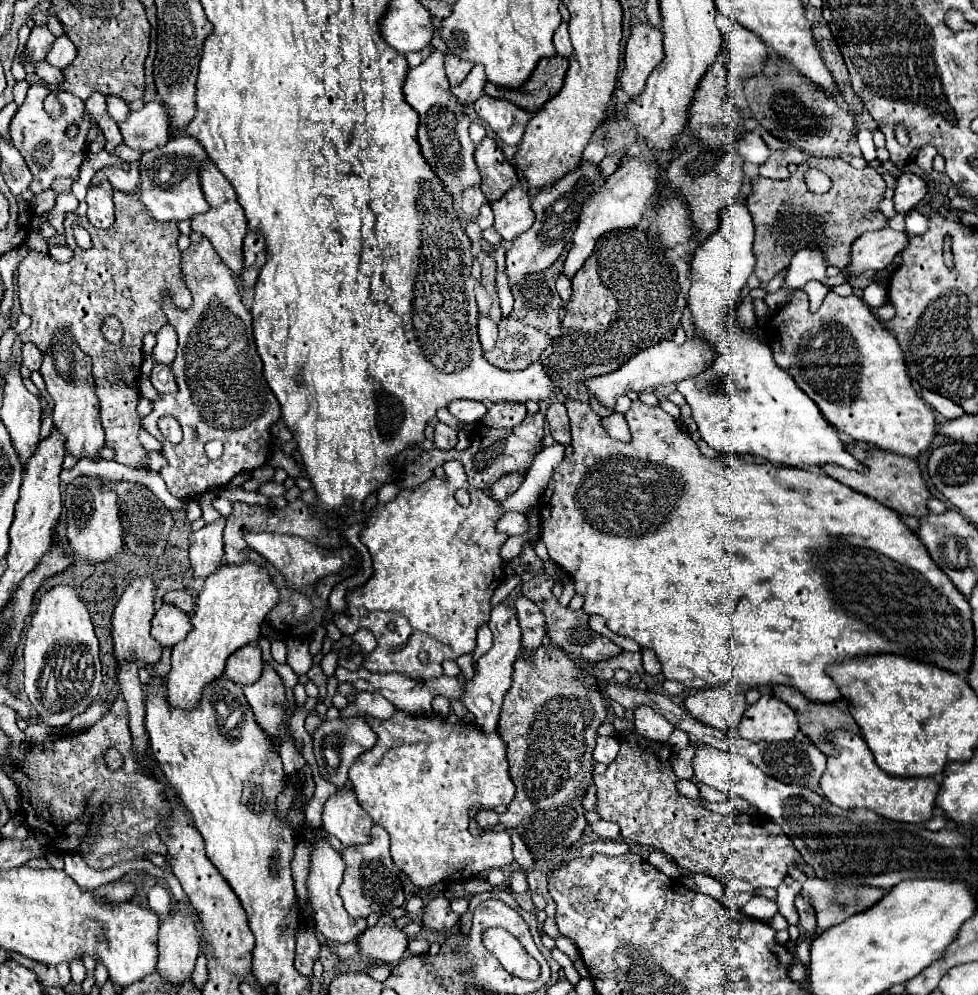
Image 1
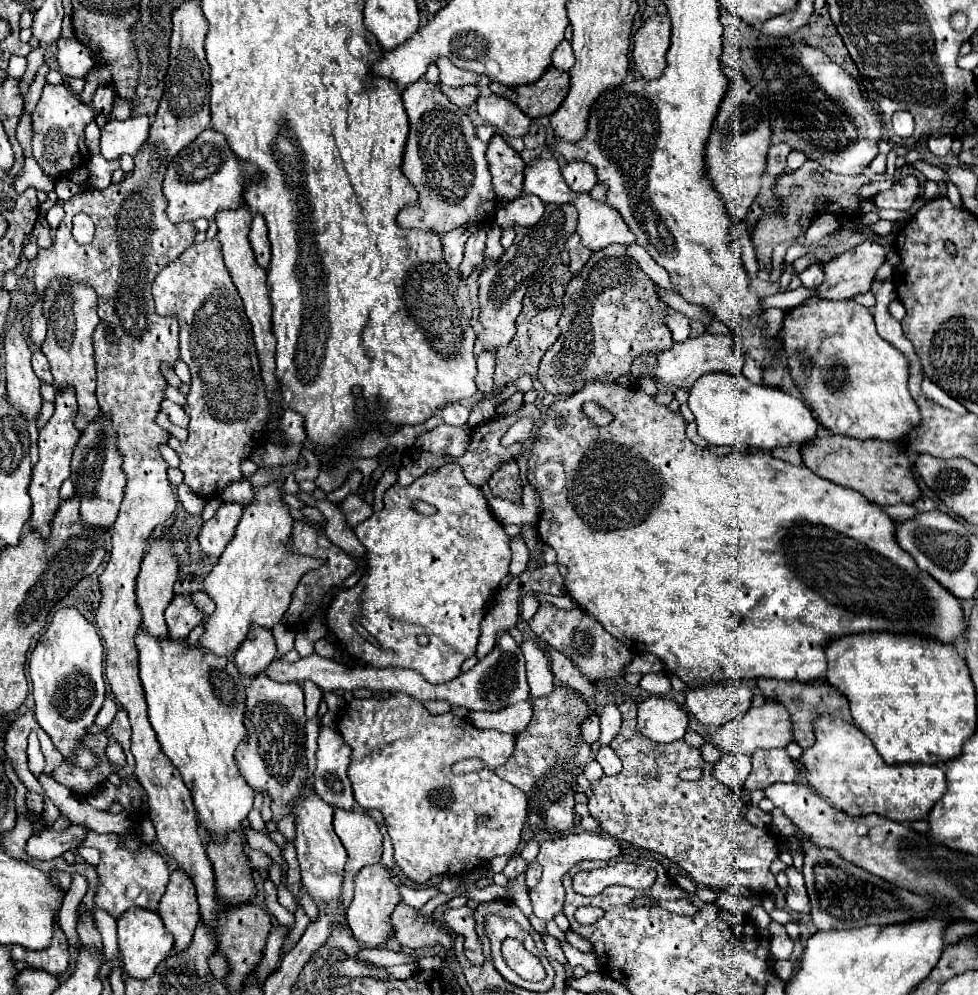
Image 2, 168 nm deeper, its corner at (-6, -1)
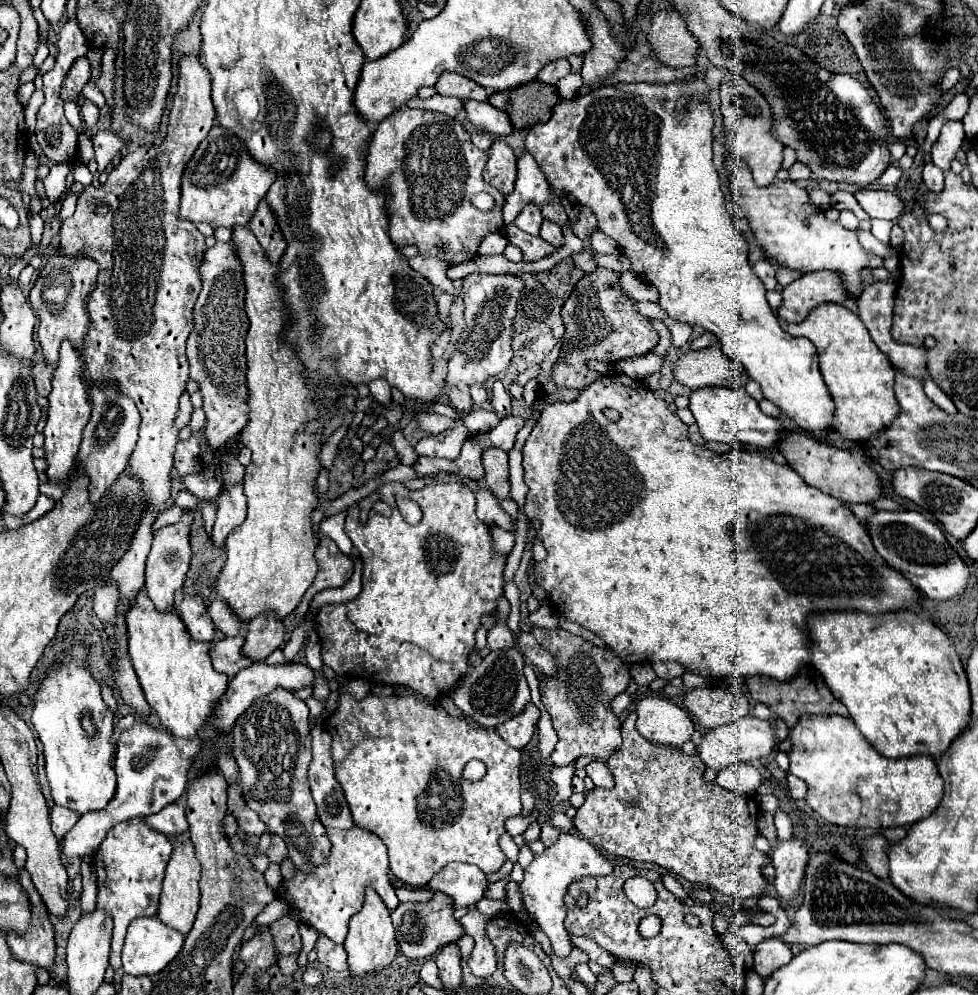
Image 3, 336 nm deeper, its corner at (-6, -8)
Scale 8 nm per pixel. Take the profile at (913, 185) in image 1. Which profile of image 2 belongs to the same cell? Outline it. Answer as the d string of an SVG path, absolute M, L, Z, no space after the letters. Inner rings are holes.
M906 175L900 181L896 181L888 191L880 191L872 197L872 203L878 209L898 209L908 211L918 195L918 181L914 175Z

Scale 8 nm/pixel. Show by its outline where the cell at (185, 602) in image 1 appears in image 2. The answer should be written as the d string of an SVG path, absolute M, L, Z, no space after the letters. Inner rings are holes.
M194 593L192 595L192 601L194 601L194 605L208 617L208 615L212 615L214 613L214 601L206 595L206 593Z

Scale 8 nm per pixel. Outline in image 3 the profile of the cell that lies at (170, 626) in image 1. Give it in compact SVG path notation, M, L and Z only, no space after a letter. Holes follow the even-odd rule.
M184 596L184 600L176 606L176 614L184 622L192 640L210 642L214 638L214 624L206 612L206 604L198 596Z

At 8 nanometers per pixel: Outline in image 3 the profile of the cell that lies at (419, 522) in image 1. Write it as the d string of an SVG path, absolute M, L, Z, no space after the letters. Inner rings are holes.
M388 482L388 484L382 484L380 486L380 498L384 502L392 504L394 512L392 512L390 518L386 518L382 514L376 514L372 510L366 516L366 520L362 520L358 506L352 506L348 510L344 530L346 530L348 538L352 540L352 544L356 546L356 550L358 550L358 554L362 558L362 564L364 564L364 568L362 568L362 592L354 600L350 600L346 604L326 604L326 606L320 608L320 612L316 616L316 622L318 622L318 636L320 636L320 646L322 646L322 660L324 660L326 666L330 666L338 674L356 676L356 678L362 678L362 680L368 680L370 678L372 682L380 682L380 684L404 684L404 686L412 686L422 696L438 698L438 696L444 696L446 692L450 692L456 686L456 682L460 678L464 678L466 672L468 672L468 654L476 646L474 632L480 628L480 616L492 612L496 598L502 594L506 556L504 554L498 554L494 550L490 528L476 518L476 498L474 498L472 490L468 490L466 486L462 486L458 482L450 482L450 484L430 484L430 486L424 486L420 490L408 490L400 482ZM396 496L414 498L420 504L420 508L424 512L424 518L422 518L422 522L418 526L408 526L404 522L404 518L398 512L398 506L396 506Z

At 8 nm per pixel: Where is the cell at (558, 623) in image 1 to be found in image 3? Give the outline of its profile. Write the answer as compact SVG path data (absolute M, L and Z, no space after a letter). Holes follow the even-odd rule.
M532 628L532 634L536 642L546 648L558 662L556 680L544 678L540 684L542 704L550 712L552 726L558 732L558 744L552 752L554 766L566 766L586 754L606 762L622 744L620 720L610 710L610 700L628 688L632 680L628 666L620 660L620 656L612 654L608 646L596 646L582 636L570 634L562 628Z

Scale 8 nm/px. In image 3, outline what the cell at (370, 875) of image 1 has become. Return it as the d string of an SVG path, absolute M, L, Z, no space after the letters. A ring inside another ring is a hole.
M370 886L366 888L366 898L364 898L362 910L356 912L350 918L350 930L348 930L344 948L348 952L350 972L352 972L352 976L358 976L358 978L364 978L366 974L376 974L382 968L390 966L390 962L394 960L394 956L398 952L396 930L394 930L394 924L390 920L390 910L380 900L378 892L374 888L370 888Z

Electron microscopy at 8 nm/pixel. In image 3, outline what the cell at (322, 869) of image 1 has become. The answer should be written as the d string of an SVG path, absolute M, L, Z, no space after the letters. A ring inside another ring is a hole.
M276 688L272 694L254 700L234 722L232 744L246 804L260 814L260 820L272 834L284 838L296 868L300 872L312 872L312 868L326 864L332 842L316 816L316 804L308 788L312 748L306 702L284 688Z

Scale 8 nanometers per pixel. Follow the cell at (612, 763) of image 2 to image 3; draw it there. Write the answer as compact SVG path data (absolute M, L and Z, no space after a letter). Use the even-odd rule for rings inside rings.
M598 760L590 762L586 766L586 772L588 772L588 776L592 778L592 782L596 786L602 786L602 788L612 788L614 786L614 776L610 774L610 770L604 762L598 762Z

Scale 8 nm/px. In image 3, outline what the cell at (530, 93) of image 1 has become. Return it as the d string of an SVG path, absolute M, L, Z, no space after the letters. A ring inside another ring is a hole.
M528 82L520 88L494 92L488 102L500 110L504 110L516 128L532 128L532 124L548 122L552 116L552 108L558 104L560 94L556 86Z

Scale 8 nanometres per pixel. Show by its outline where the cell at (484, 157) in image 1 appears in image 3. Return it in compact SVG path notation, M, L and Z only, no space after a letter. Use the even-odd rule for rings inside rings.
M494 140L488 150L488 164L484 168L484 180L508 196L516 182L516 156L514 150L502 140Z

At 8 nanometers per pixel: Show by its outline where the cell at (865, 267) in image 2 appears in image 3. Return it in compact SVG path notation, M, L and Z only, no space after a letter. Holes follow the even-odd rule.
M806 272L802 278L786 286L782 298L784 302L778 314L786 322L804 322L814 308L826 302L848 304L844 284L840 284L836 272Z

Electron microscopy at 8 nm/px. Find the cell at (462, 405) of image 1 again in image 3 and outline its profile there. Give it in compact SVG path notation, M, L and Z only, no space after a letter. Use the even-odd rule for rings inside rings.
M424 412L418 416L418 426L430 434L440 434L440 432L446 432L448 428L452 428L452 424L456 424L454 418L448 418L448 416L440 416L440 414L434 414L434 412Z

